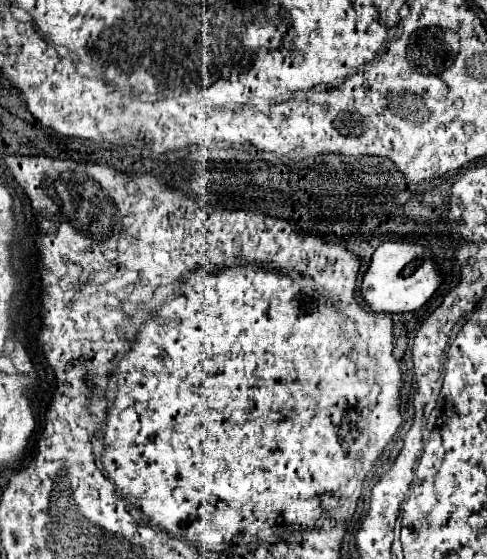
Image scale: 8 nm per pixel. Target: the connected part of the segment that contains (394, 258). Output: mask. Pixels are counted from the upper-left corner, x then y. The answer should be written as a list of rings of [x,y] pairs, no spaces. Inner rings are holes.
[[[400,239],[400,241],[386,241],[374,251],[360,289],[372,311],[404,313],[404,311],[420,309],[432,297],[432,293],[440,287],[442,281],[444,281],[444,275],[438,271],[436,261],[426,257],[420,245],[408,239]],[[414,263],[416,263],[416,271],[410,273],[410,267],[414,267]],[[406,269],[408,269],[408,275],[404,273]]]

